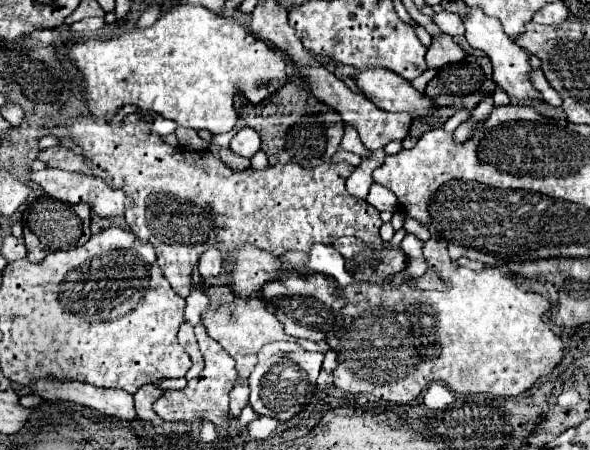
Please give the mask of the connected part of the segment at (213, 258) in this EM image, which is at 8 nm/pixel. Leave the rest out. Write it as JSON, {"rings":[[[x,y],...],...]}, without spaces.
{"rings":[[[209,248],[205,254],[203,254],[203,258],[201,258],[201,262],[199,262],[199,274],[201,274],[201,278],[211,278],[211,276],[219,276],[219,272],[221,272],[221,256],[219,256],[219,250],[215,250],[215,248]]]}

